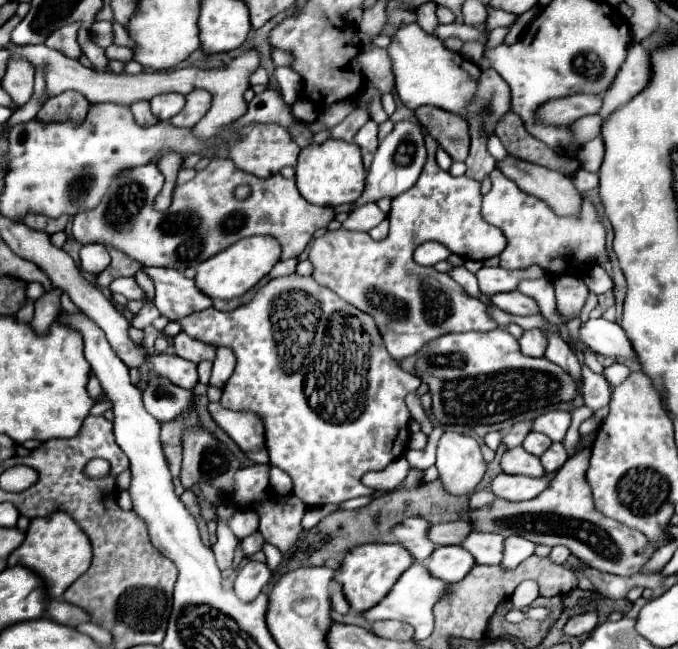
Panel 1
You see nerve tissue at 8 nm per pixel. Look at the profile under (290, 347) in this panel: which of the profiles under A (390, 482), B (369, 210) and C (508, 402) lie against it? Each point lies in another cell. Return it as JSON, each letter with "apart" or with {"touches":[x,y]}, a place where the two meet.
{"A":{"touches":[376,470]},"B":"apart","C":{"touches":[409,371]}}

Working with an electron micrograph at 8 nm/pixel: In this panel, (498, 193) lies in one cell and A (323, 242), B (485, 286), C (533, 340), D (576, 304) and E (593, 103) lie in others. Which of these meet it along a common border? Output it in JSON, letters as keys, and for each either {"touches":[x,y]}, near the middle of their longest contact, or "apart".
{"A":{"touches":[493,225]},"B":{"touches":[525,268]},"C":"apart","D":{"touches":[568,274]},"E":"apart"}

